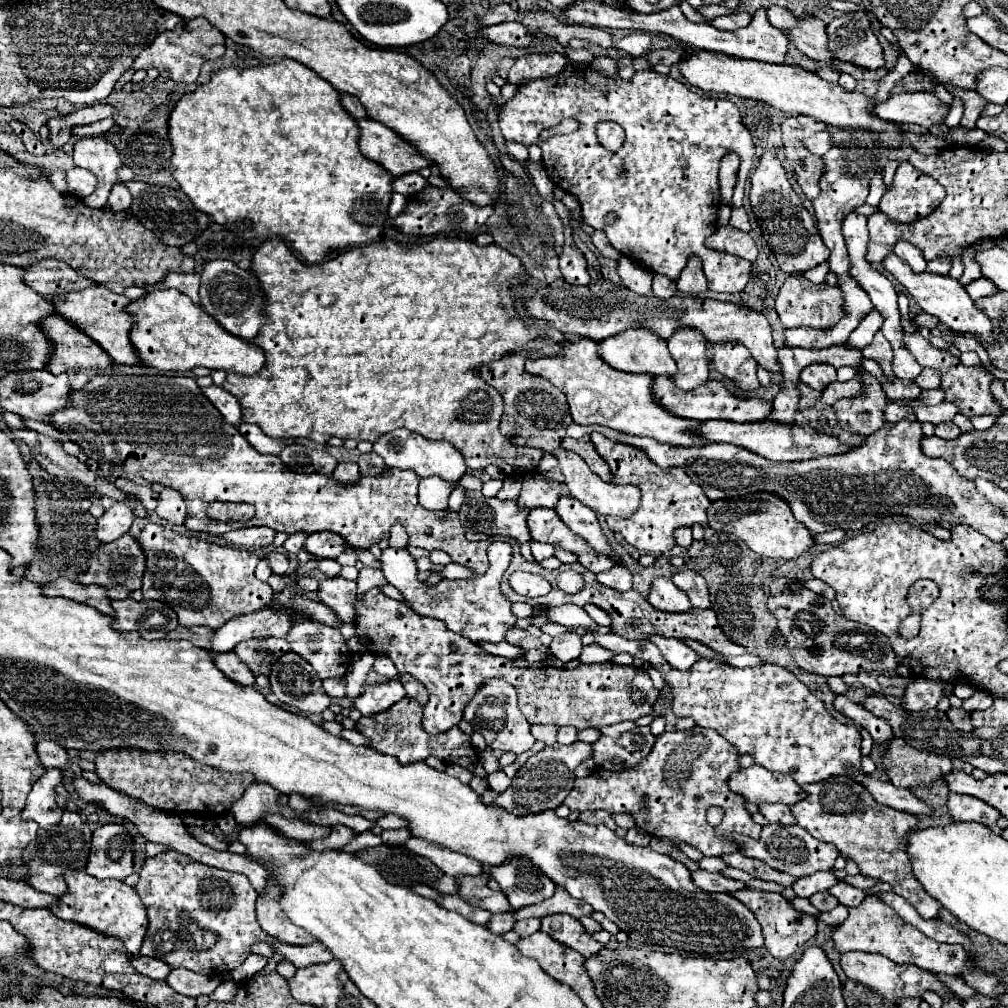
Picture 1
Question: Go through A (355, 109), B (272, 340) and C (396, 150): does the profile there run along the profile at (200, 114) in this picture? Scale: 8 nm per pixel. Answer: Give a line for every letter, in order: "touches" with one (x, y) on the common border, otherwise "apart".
A: touches (344, 109)
B: touches (317, 262)
C: touches (366, 156)

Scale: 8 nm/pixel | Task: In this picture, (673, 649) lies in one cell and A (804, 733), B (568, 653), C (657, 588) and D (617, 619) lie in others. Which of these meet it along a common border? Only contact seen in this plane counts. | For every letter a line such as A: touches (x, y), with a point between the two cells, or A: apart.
A: touches (668, 661)
B: apart
C: apart
D: touches (669, 637)

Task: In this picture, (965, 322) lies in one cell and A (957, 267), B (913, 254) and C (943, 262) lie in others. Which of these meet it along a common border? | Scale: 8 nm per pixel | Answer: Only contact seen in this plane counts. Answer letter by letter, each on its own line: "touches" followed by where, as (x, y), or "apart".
A: touches (951, 277)
B: touches (907, 263)
C: touches (936, 272)

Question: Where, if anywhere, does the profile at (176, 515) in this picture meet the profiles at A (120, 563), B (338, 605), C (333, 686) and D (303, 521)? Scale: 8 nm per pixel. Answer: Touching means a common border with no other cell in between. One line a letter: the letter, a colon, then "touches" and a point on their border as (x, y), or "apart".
A: apart
B: apart
C: apart
D: touches (183, 501)

